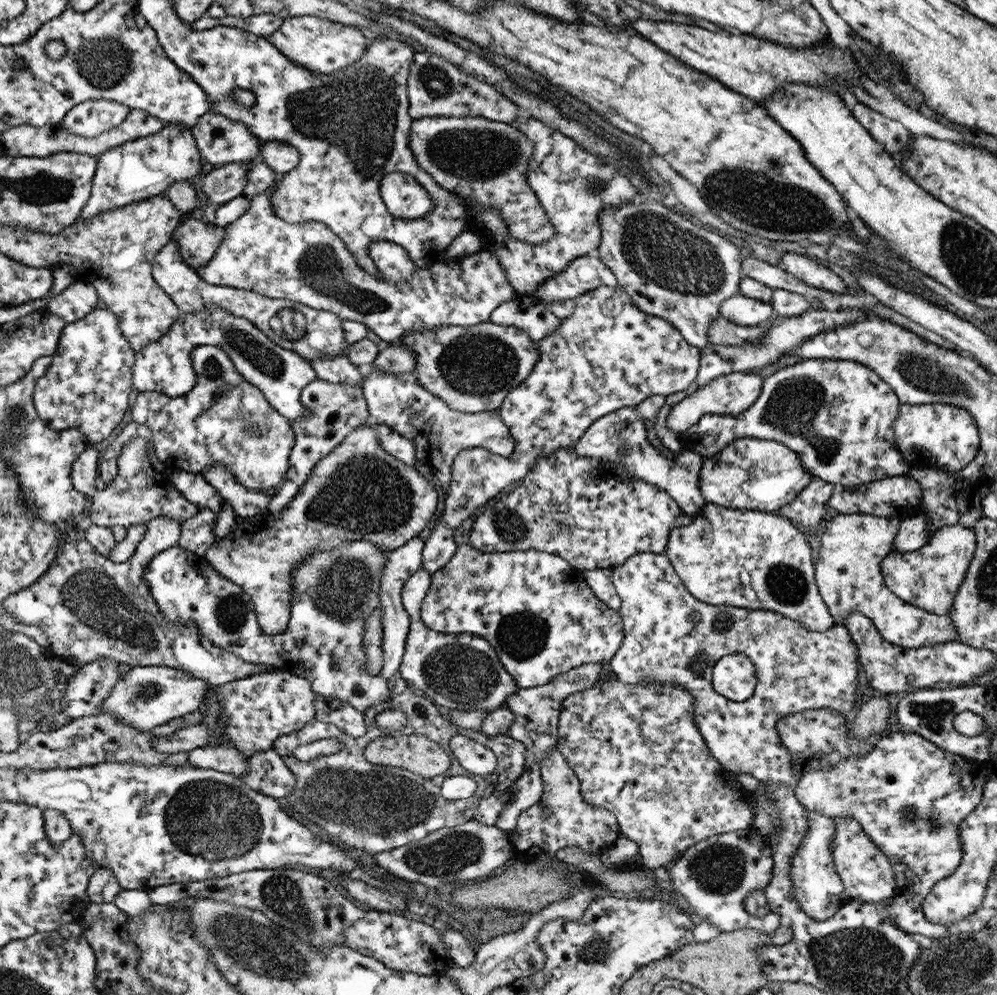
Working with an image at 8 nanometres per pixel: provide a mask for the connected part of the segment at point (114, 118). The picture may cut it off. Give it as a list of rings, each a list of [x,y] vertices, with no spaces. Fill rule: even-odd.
[[[91,99],[72,106],[64,120],[59,123],[58,129],[89,139],[121,125],[129,112],[131,110],[128,106],[121,103]]]

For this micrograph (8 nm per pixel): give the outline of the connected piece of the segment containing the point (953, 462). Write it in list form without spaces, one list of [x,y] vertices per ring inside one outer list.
[[[921,403],[899,405],[892,423],[894,448],[899,451],[909,469],[927,467],[957,473],[979,453],[977,427],[970,414],[950,404]]]

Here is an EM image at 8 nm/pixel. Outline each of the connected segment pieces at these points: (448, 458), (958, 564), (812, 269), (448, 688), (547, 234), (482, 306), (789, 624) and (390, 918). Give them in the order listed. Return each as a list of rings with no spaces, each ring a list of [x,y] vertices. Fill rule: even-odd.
[[[372,367],[371,374],[363,378],[361,389],[363,397],[367,400],[368,414],[372,422],[377,425],[388,426],[403,438],[406,438],[414,448],[415,462],[427,469],[428,479],[434,478],[439,482],[439,487],[446,491],[450,484],[450,468],[455,456],[460,450],[473,447],[486,448],[492,457],[507,457],[511,454],[514,442],[509,436],[507,427],[500,419],[499,413],[495,411],[483,411],[480,413],[467,414],[456,410],[451,410],[440,398],[434,397],[422,386],[419,386],[415,375],[400,372],[400,374],[390,374],[390,372],[380,372],[378,368]]]
[[[961,526],[939,528],[921,548],[904,553],[891,551],[883,557],[880,573],[884,586],[897,598],[929,614],[948,614],[953,595],[957,593],[957,588],[965,576],[975,547],[974,532],[971,529]]]
[[[792,251],[783,252],[781,253],[781,264],[789,274],[813,288],[837,294],[847,292],[841,278],[829,269],[816,264],[813,258],[808,258],[808,255],[799,255]]]
[[[422,568],[409,576],[401,590],[401,605],[409,617],[404,651],[398,672],[409,687],[414,686],[433,704],[451,711],[481,709],[491,712],[506,706],[506,696],[518,689],[505,672],[489,643],[469,633],[443,634],[427,628],[420,619],[420,605],[429,589],[431,575]]]
[[[421,118],[410,124],[408,147],[418,166],[442,189],[462,198],[472,198],[481,208],[496,208],[511,238],[527,244],[539,244],[553,238],[553,225],[526,179],[527,165],[534,148],[532,142],[517,127],[485,118]]]
[[[276,180],[274,183],[264,192],[256,194],[250,201],[248,209],[231,224],[223,226],[224,237],[220,242],[213,257],[206,262],[206,265],[196,268],[196,273],[200,275],[201,279],[205,282],[213,283],[215,286],[230,286],[233,288],[240,288],[243,290],[251,290],[251,292],[260,294],[264,297],[269,298],[280,298],[280,299],[291,299],[295,302],[305,303],[305,306],[313,307],[315,310],[326,310],[331,311],[340,317],[340,320],[350,320],[364,324],[373,334],[376,334],[381,340],[385,342],[395,342],[399,340],[401,335],[404,335],[407,331],[422,331],[422,330],[435,330],[437,327],[444,326],[473,326],[479,323],[487,322],[489,314],[495,307],[502,302],[507,302],[513,296],[515,292],[513,287],[508,283],[507,277],[505,276],[504,270],[502,269],[501,263],[497,256],[489,250],[478,250],[476,253],[465,255],[458,262],[447,261],[446,263],[439,262],[433,263],[430,267],[416,267],[412,260],[408,258],[405,250],[401,249],[398,244],[394,242],[387,242],[387,240],[379,240],[379,242],[371,242],[367,246],[367,254],[373,261],[373,266],[380,272],[380,277],[370,275],[367,271],[363,270],[361,266],[353,258],[351,252],[348,251],[345,243],[336,235],[333,234],[327,226],[323,223],[315,222],[314,220],[308,220],[307,222],[296,222],[295,224],[289,224],[284,220],[281,220],[272,211],[272,192],[276,187]]]
[[[641,552],[634,554],[626,558],[625,562],[622,562],[611,571],[613,587],[617,597],[620,599],[620,607],[617,611],[621,619],[624,637],[615,654],[607,662],[610,668],[609,670],[614,672],[617,678],[624,683],[658,682],[685,687],[685,690],[688,690],[694,698],[693,722],[696,724],[695,728],[701,734],[701,738],[705,741],[706,747],[709,749],[712,757],[717,759],[717,762],[719,762],[725,771],[729,773],[734,772],[734,774],[746,774],[755,780],[760,780],[763,784],[770,784],[771,786],[788,786],[788,788],[794,791],[801,774],[794,768],[787,749],[777,736],[775,730],[776,722],[787,714],[795,714],[796,712],[811,709],[817,710],[819,708],[830,708],[830,710],[834,710],[834,712],[840,714],[844,719],[845,714],[851,710],[851,706],[854,703],[854,688],[857,688],[855,677],[857,676],[858,650],[853,639],[849,636],[847,629],[841,624],[834,624],[831,628],[823,632],[813,632],[812,630],[803,628],[798,622],[789,620],[781,616],[781,614],[771,612],[770,610],[749,610],[727,605],[711,606],[710,604],[699,602],[687,593],[681,579],[674,571],[665,553],[653,554],[652,552]],[[733,653],[743,653],[752,662],[756,675],[756,683],[752,695],[741,702],[731,701],[721,696],[721,694],[717,694],[717,691],[713,690],[711,684],[712,668],[715,662],[722,656]]]
[[[370,909],[360,920],[348,926],[344,932],[343,945],[353,951],[374,958],[390,970],[412,973],[419,976],[443,976],[447,968],[453,965],[445,953],[443,940],[432,925],[415,922],[398,914]]]

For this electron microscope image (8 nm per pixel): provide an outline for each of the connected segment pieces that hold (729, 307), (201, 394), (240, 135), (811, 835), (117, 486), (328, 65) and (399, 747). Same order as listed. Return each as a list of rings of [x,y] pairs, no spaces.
[[[736,292],[721,302],[718,314],[733,324],[753,327],[764,325],[771,310],[770,303],[747,298]]]
[[[195,346],[189,354],[189,359],[191,360],[191,368],[193,373],[195,373],[196,384],[193,385],[193,388],[189,390],[188,393],[182,394],[181,396],[173,397],[169,395],[161,394],[157,391],[137,391],[135,396],[135,402],[130,408],[130,420],[133,422],[141,423],[142,425],[148,426],[153,433],[153,447],[155,447],[155,455],[158,463],[162,463],[168,472],[177,472],[185,471],[192,474],[201,474],[213,466],[213,464],[221,464],[227,468],[227,472],[235,478],[237,484],[249,490],[253,489],[255,491],[266,491],[271,490],[272,488],[277,488],[284,481],[285,476],[288,473],[288,458],[291,454],[293,445],[295,444],[295,432],[292,430],[291,422],[284,417],[284,415],[279,414],[276,410],[273,410],[272,406],[269,406],[267,399],[264,395],[261,394],[261,391],[253,386],[252,383],[247,382],[233,366],[231,359],[228,357],[228,354],[225,354],[220,347],[217,346]]]
[[[207,112],[195,122],[190,131],[200,157],[214,166],[249,162],[259,158],[262,142],[241,122],[233,122],[223,115]]]
[[[804,808],[808,820],[808,831],[803,837],[797,852],[790,864],[790,879],[793,883],[794,897],[801,910],[812,918],[821,922],[833,916],[837,909],[846,902],[846,892],[841,879],[832,863],[830,842],[832,841],[836,826],[834,822],[823,814]]]
[[[133,437],[125,443],[117,458],[117,471],[111,483],[105,485],[103,490],[97,492],[97,496],[91,500],[88,509],[91,525],[110,528],[122,526],[127,529],[137,524],[146,525],[153,518],[171,518],[179,524],[191,519],[201,508],[189,502],[171,484],[168,472],[155,471],[152,465],[147,462],[145,456],[146,442],[141,437]]]
[[[295,16],[282,20],[267,38],[285,58],[300,64],[311,74],[333,74],[357,62],[365,54],[368,43],[357,27],[343,26],[331,20],[315,16]]]
[[[400,735],[397,738],[389,736],[378,737],[365,745],[364,758],[369,763],[379,766],[398,767],[404,772],[415,774],[417,777],[427,777],[430,779],[446,772],[450,765],[447,751],[422,735]]]

